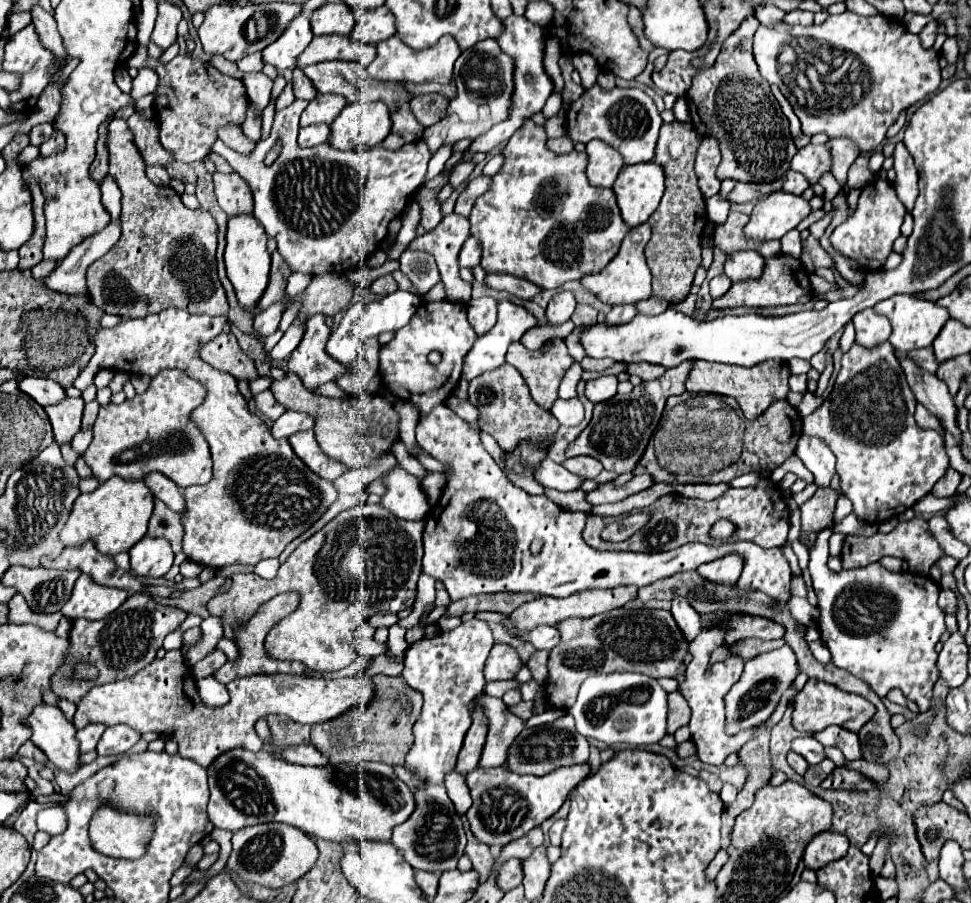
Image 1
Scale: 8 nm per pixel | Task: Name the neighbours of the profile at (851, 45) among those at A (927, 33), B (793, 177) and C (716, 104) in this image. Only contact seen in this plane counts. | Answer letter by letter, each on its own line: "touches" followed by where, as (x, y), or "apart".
A: touches (922, 44)
B: apart
C: touches (754, 58)

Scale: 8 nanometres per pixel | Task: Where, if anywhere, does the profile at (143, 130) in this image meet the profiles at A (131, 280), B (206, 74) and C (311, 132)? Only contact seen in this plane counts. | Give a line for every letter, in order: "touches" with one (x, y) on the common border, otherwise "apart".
A: touches (135, 143)
B: touches (160, 142)
C: apart

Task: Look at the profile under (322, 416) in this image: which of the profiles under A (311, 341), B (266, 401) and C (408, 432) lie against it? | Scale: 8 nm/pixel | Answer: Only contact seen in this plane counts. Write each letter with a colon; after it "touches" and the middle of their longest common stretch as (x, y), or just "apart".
A: touches (302, 381)
B: touches (276, 399)
C: touches (399, 420)

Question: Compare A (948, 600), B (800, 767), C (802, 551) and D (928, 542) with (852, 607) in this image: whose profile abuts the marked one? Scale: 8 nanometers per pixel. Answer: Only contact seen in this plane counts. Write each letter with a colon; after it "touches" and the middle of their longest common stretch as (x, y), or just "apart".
A: touches (938, 604)
B: apart
C: touches (809, 559)
D: touches (860, 567)

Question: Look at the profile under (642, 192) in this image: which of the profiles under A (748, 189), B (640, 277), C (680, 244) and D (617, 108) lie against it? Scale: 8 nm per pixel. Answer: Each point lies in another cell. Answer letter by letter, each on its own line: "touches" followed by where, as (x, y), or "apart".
A: apart
B: touches (640, 224)
C: touches (663, 187)
D: touches (638, 163)

